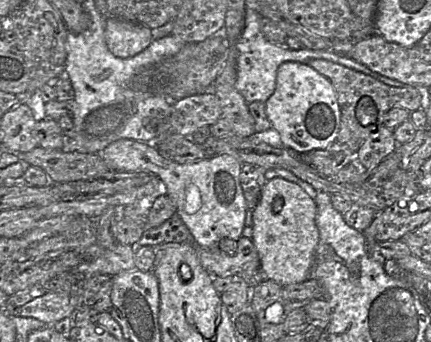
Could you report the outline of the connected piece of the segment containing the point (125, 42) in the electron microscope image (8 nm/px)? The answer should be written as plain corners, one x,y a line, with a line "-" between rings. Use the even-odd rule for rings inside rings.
108,17
105,26
105,41
110,52
118,58
129,58
149,46
152,42
152,32
148,27

